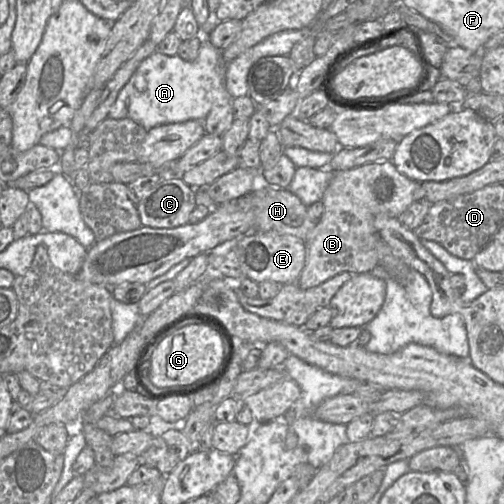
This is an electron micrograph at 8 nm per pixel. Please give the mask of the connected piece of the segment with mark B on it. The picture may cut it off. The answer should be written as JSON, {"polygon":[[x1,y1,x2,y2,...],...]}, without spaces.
{"polygon":[[392,161,334,172,321,200,324,212,305,238,306,258,297,281,299,287,318,286,342,272,371,272,378,265,377,241,380,237,374,226,376,215,383,213,399,218,411,204,424,199,421,184,400,173]]}

